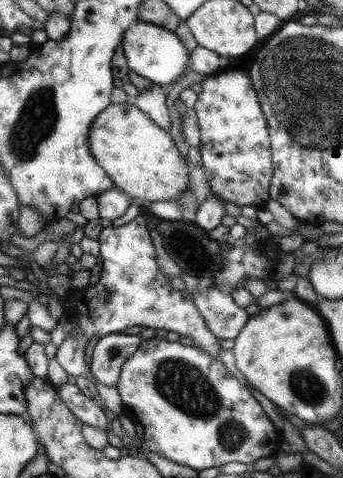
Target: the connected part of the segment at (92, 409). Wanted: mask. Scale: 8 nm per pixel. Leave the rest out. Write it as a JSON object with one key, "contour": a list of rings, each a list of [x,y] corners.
{"contour":[[[69,382],[56,387],[60,400],[77,416],[85,425],[93,425],[103,430],[110,429],[107,417],[99,405],[91,398],[86,397],[77,384]]]}

